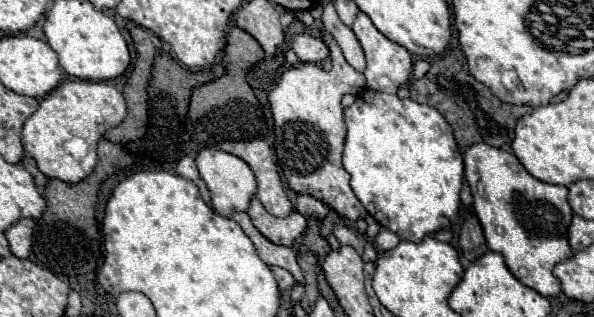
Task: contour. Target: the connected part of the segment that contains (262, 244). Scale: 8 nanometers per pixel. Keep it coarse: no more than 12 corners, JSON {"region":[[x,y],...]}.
{"region":[[245,212],[233,220],[249,236],[257,256],[269,266],[281,266],[303,284],[299,266],[289,266],[289,248],[277,246],[251,224]]}

